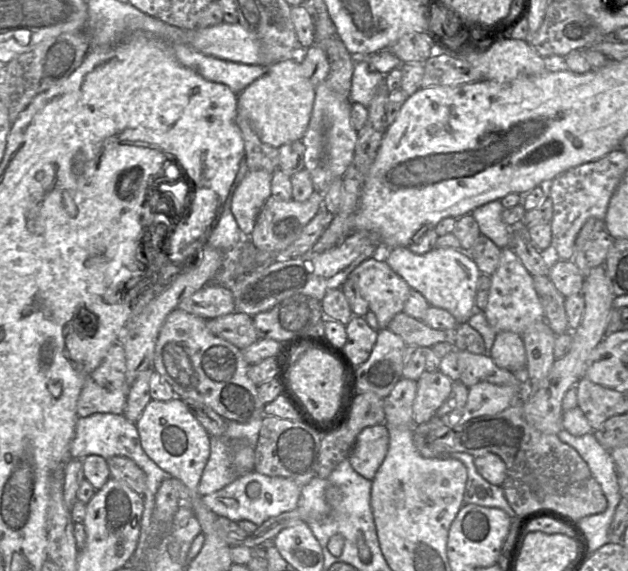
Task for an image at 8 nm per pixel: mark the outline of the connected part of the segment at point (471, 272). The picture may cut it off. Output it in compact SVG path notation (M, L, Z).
M400 246L391 249L386 262L411 289L420 292L431 306L447 310L458 323L467 322L475 312L481 273L469 253L460 249L435 247L427 253L416 254Z

